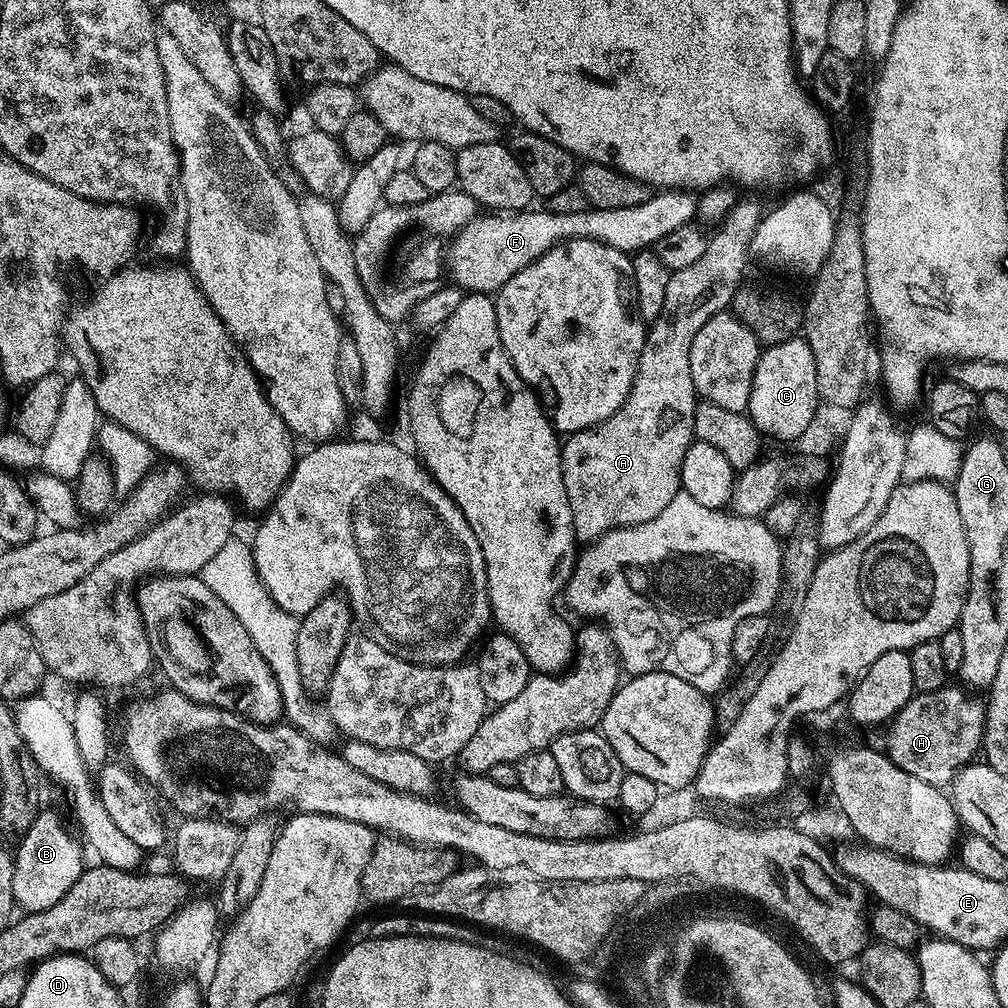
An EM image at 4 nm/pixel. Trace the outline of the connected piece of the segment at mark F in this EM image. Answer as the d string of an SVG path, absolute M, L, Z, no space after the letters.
M660 190L646 202L642 202L642 206L626 206L626 210L602 210L589 206L578 214L554 214L547 210L541 212L521 210L515 214L484 214L488 216L480 214L451 237L446 248L446 272L452 275L451 283L461 290L495 294L500 291L502 285L510 282L510 278L514 278L514 274L518 274L518 270L530 266L530 262L546 254L546 250L550 250L555 244L563 244L566 240L593 240L606 246L614 246L620 252L629 254L651 249L658 242L658 238L666 238L670 230L678 230L678 226L693 223L696 202L697 197L691 191Z

